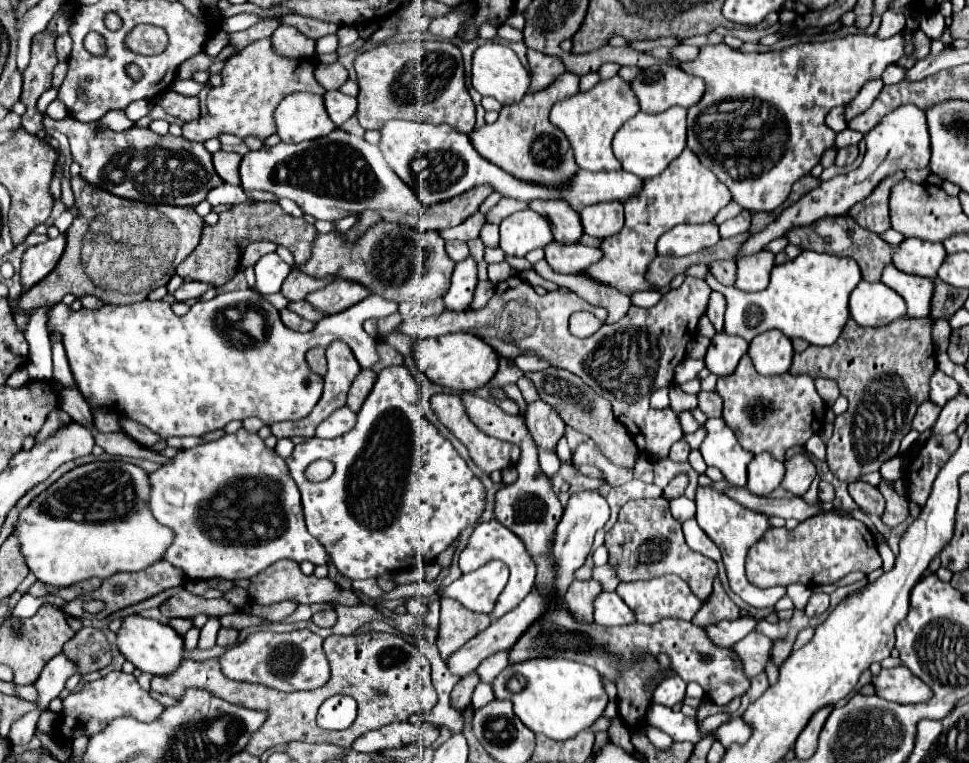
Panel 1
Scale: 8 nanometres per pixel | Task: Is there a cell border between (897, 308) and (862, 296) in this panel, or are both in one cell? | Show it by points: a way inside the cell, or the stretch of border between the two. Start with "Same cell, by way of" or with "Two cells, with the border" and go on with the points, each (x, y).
Same cell, by way of (880, 305)

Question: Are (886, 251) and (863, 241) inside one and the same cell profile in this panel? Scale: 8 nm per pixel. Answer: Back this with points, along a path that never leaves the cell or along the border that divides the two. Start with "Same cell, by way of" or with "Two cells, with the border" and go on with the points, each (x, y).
Same cell, by way of (875, 248)

